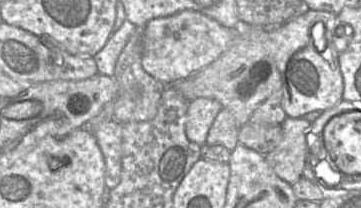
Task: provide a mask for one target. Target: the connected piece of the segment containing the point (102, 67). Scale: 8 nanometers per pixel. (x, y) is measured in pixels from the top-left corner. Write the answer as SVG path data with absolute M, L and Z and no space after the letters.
M126 19L121 27L111 35L105 46L93 56L98 74L114 77L117 59L136 28Z

